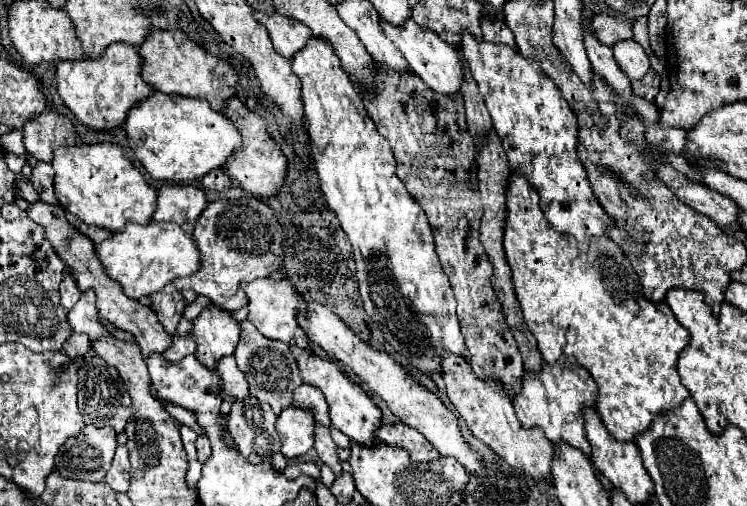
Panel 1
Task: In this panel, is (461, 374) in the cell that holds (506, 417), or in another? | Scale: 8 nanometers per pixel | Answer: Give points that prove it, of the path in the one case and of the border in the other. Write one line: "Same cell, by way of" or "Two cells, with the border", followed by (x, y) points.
Same cell, by way of (503, 419), (480, 389)

